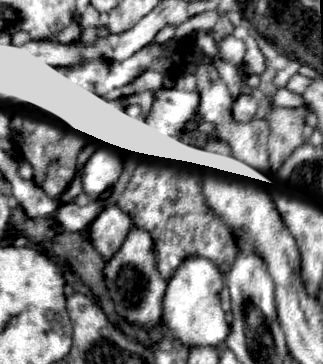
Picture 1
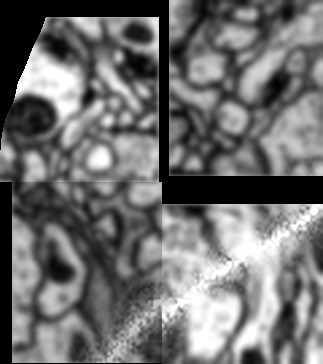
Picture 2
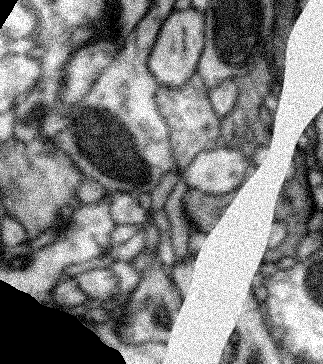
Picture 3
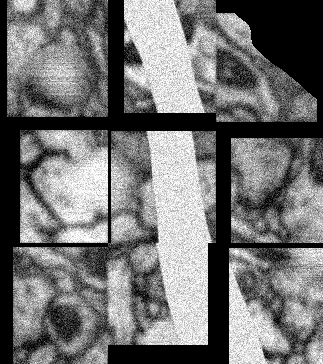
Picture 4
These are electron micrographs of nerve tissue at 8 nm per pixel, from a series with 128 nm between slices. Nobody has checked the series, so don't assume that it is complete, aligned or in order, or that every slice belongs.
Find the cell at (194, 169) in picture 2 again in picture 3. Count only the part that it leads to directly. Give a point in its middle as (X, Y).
(160, 193)

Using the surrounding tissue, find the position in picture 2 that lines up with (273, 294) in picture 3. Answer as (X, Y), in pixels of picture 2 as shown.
(89, 100)

